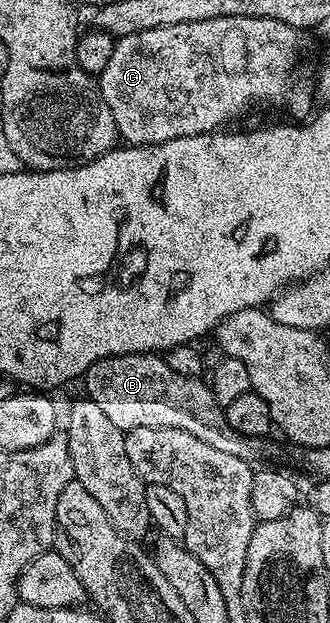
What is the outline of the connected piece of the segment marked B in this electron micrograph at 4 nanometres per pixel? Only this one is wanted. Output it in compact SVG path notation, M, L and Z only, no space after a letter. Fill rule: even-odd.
M147 352L100 360L92 364L83 377L84 395L93 400L95 406L100 406L103 414L107 414L107 418L124 433L139 426L187 430L187 434L195 434L199 442L235 454L235 458L243 458L248 464L257 466L265 462L260 460L272 454L272 439L239 434L239 430L227 422L224 407L215 398L212 387L203 381L195 376L177 374L165 358Z

